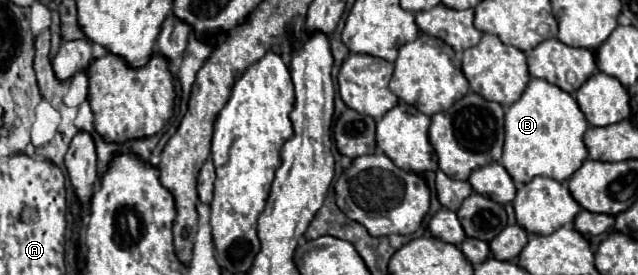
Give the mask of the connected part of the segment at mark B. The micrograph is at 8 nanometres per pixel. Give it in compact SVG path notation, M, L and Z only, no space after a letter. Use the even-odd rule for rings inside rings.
M531 79L523 97L507 107L501 165L515 183L529 183L537 175L567 181L587 159L587 145L583 143L587 127L589 123L571 93L545 79Z

